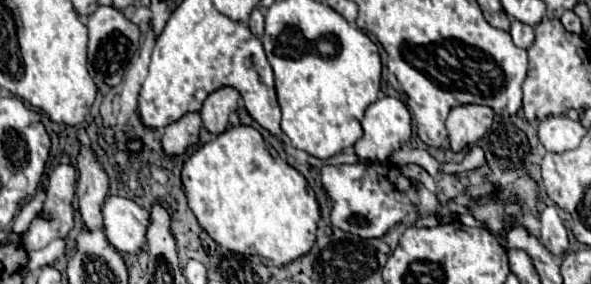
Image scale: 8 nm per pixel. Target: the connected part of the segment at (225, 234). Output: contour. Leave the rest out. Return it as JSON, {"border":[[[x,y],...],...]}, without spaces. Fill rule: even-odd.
{"border":[[[232,125],[214,141],[196,149],[182,167],[182,185],[188,207],[196,215],[200,227],[224,249],[242,253],[246,257],[262,257],[268,267],[286,265],[306,255],[314,241],[320,221],[318,201],[306,179],[285,161],[277,161],[269,152],[264,137],[248,125]]]}

